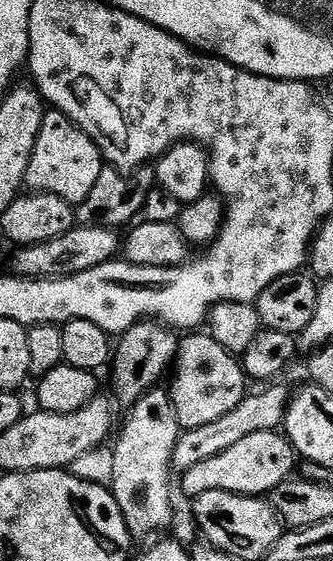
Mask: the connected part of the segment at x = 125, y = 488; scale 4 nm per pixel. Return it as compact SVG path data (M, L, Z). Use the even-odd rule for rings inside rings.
M159 386L146 392L129 409L130 417L126 425L117 433L113 441L114 467L112 482L109 489L114 493L116 506L120 506L120 514L124 514L124 522L128 526L131 537L154 536L157 537L161 528L166 528L174 520L174 504L170 501L170 476L174 462L174 447L180 435L178 415L174 409L171 393L165 387Z

